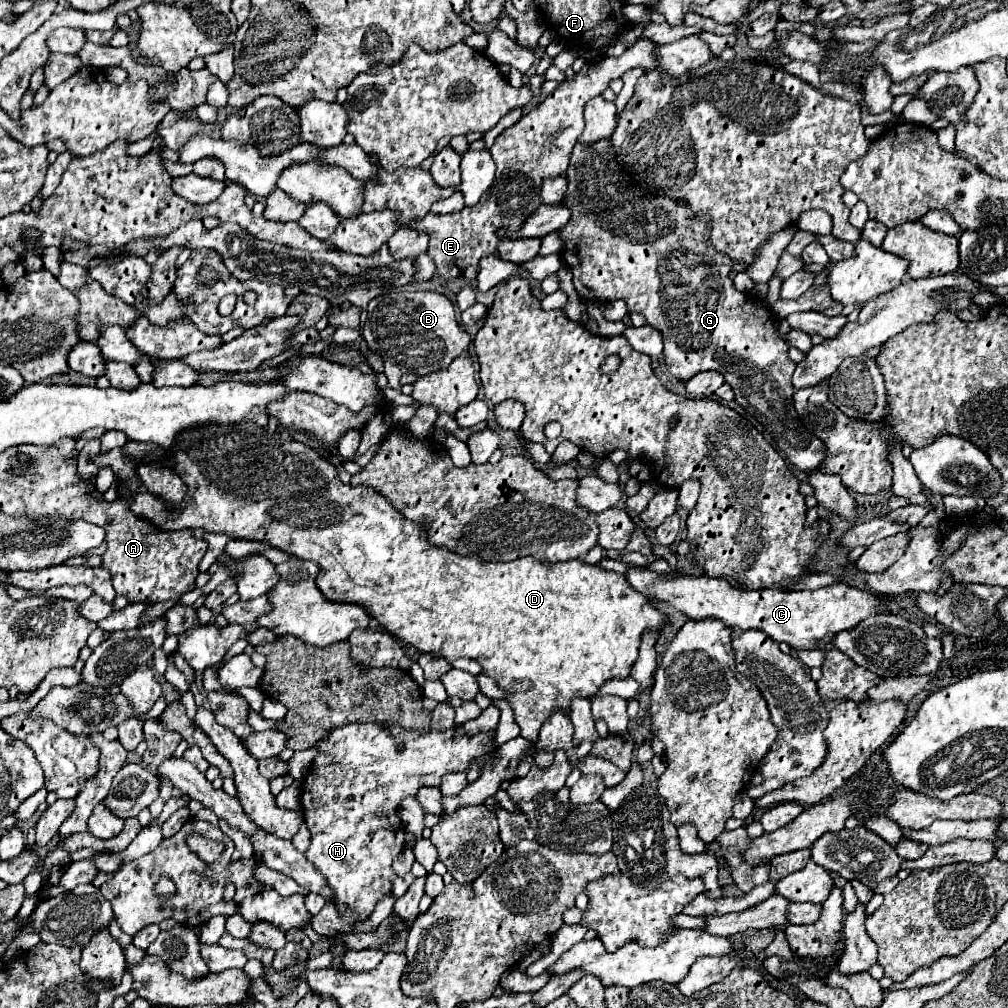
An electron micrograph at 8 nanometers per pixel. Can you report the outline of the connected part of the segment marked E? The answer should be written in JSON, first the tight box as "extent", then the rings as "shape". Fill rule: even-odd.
{"extent":[406,41,654,281],"shape":[[[638,41],[616,59],[598,57],[588,61],[572,81],[564,81],[552,95],[544,99],[544,103],[530,109],[510,129],[502,131],[496,137],[490,149],[490,155],[496,163],[496,181],[482,195],[480,203],[476,203],[474,207],[464,207],[458,213],[450,213],[450,215],[428,213],[418,221],[406,223],[408,229],[422,231],[430,237],[428,255],[436,263],[438,269],[436,273],[442,279],[452,281],[460,277],[466,267],[470,265],[478,267],[482,257],[494,255],[502,241],[510,241],[522,229],[524,221],[542,205],[540,199],[542,181],[558,175],[566,175],[572,149],[584,129],[582,111],[586,101],[600,95],[612,79],[622,77],[628,69],[654,67],[654,59],[650,57],[652,51],[654,45],[650,45],[648,41]],[[498,231],[504,231],[504,235],[500,237]]]}

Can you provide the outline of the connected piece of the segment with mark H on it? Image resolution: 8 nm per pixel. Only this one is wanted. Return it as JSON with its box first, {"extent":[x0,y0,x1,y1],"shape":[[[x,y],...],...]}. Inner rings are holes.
{"extent":[302,723,492,925],"shape":[[[354,723],[332,729],[330,735],[318,741],[320,753],[314,757],[304,783],[302,783],[302,811],[310,831],[310,847],[306,859],[326,877],[328,887],[334,891],[334,905],[350,925],[362,923],[370,917],[376,903],[392,895],[396,873],[392,871],[394,857],[404,849],[404,829],[396,815],[402,799],[414,795],[420,787],[438,787],[442,775],[464,771],[472,759],[490,759],[492,733],[474,737],[454,737],[454,731],[428,731],[426,735],[414,731],[390,729],[378,723]]]}

